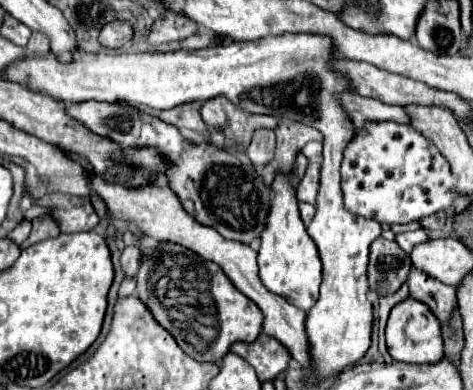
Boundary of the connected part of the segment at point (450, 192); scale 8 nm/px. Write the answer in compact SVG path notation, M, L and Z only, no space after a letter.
M372 121L358 129L344 149L342 159L344 207L378 223L412 223L436 211L448 209L456 197L456 179L450 163L430 139L410 125L396 121Z

